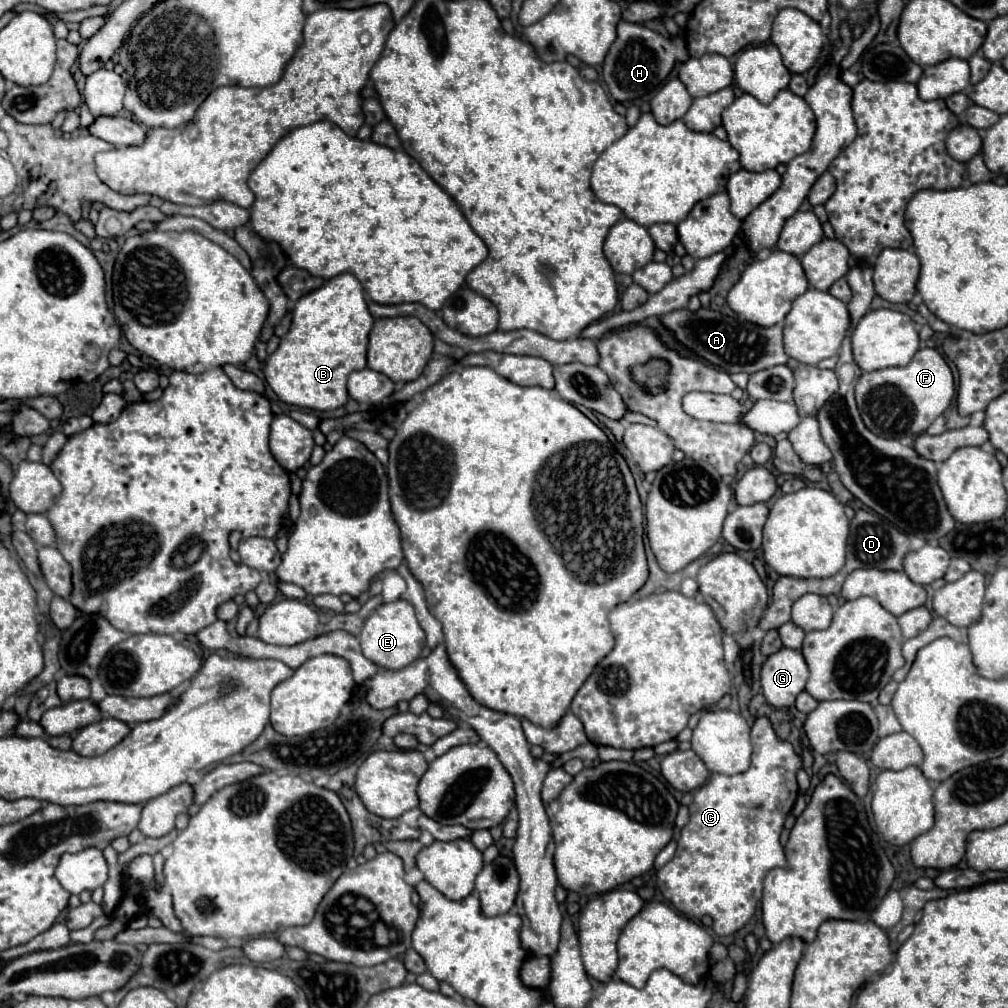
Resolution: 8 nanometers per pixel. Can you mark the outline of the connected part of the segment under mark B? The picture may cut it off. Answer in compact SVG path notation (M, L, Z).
M350 273L328 279L320 289L296 301L290 331L282 337L278 349L268 357L264 367L266 383L280 401L296 407L314 411L344 407L348 401L348 375L366 367L372 323L374 319L368 313L360 281Z

